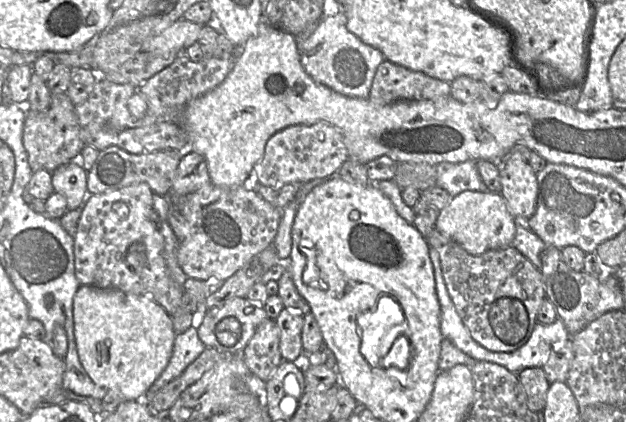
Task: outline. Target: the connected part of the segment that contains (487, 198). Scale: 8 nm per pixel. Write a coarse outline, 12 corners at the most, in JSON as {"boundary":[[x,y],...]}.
{"boundary":[[463,191],[435,228],[472,255],[512,244],[497,192]]}

